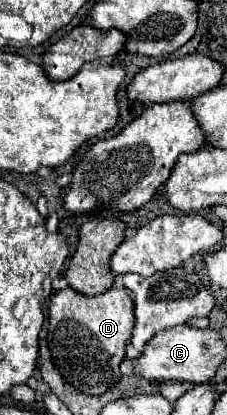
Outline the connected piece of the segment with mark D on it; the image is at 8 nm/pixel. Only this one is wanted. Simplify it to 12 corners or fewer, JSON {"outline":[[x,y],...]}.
{"outline":[[123,287],[49,299],[47,341],[63,379],[101,395],[133,329]]}

